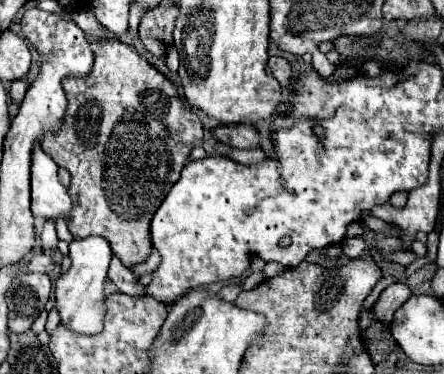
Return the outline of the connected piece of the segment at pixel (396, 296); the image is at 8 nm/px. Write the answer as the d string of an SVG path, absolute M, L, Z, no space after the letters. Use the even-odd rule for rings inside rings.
M395 282L395 284L387 286L383 290L383 294L379 296L377 304L371 308L371 312L375 314L375 320L377 322L383 322L383 324L389 324L393 320L395 310L401 308L407 302L409 296L411 296L409 286L405 286L401 282Z

